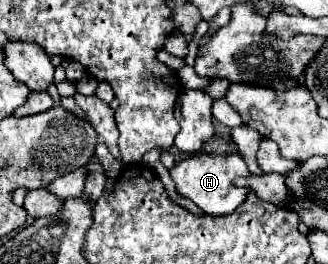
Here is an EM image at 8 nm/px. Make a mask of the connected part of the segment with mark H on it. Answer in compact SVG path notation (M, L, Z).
M193 156L189 160L177 162L169 172L177 192L183 198L189 198L191 202L195 202L209 216L221 216L221 214L233 212L237 206L243 204L243 200L249 194L245 192L245 188L233 186L235 178L249 176L247 164L241 156Z

